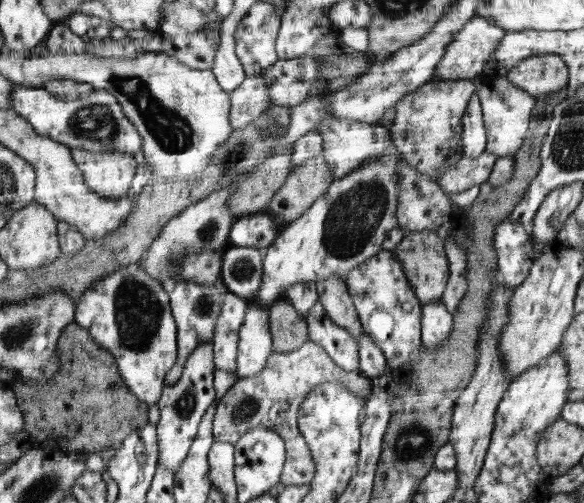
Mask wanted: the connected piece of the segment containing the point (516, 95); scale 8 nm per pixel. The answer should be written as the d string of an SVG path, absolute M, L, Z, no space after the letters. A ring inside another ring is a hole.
M496 77L489 84L481 83L478 89L482 120L486 130L486 154L499 157L511 157L520 150L528 138L529 126L532 122L532 110L538 102L522 87L515 86L509 78Z

